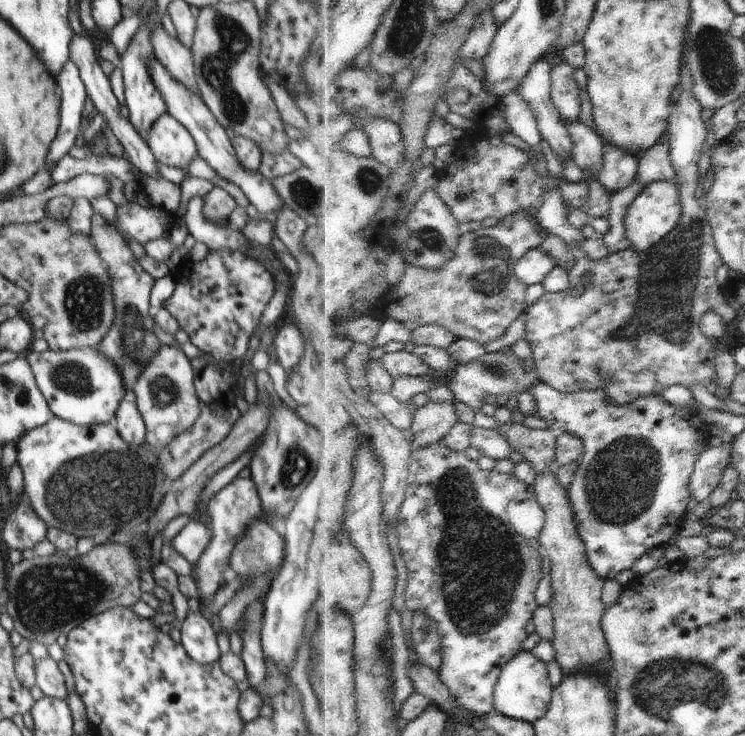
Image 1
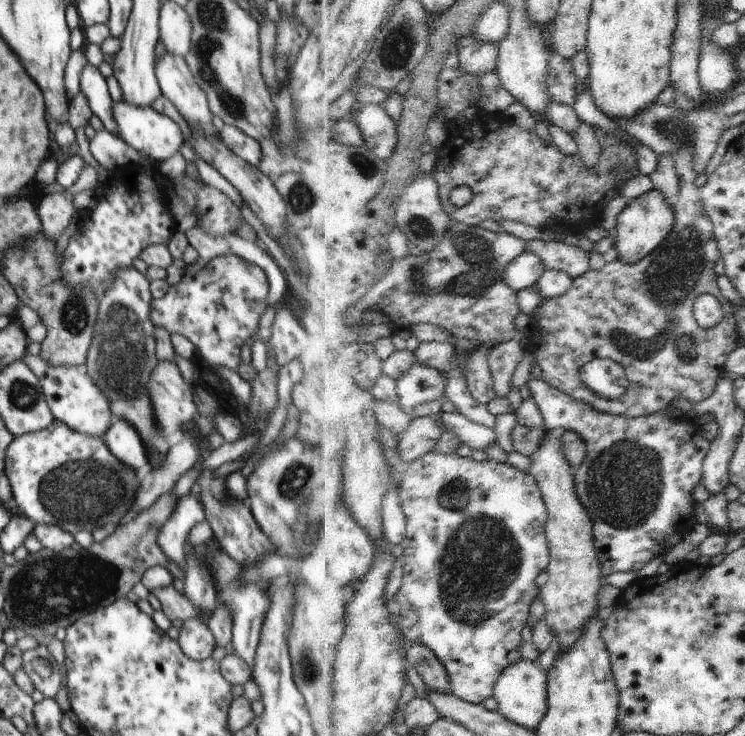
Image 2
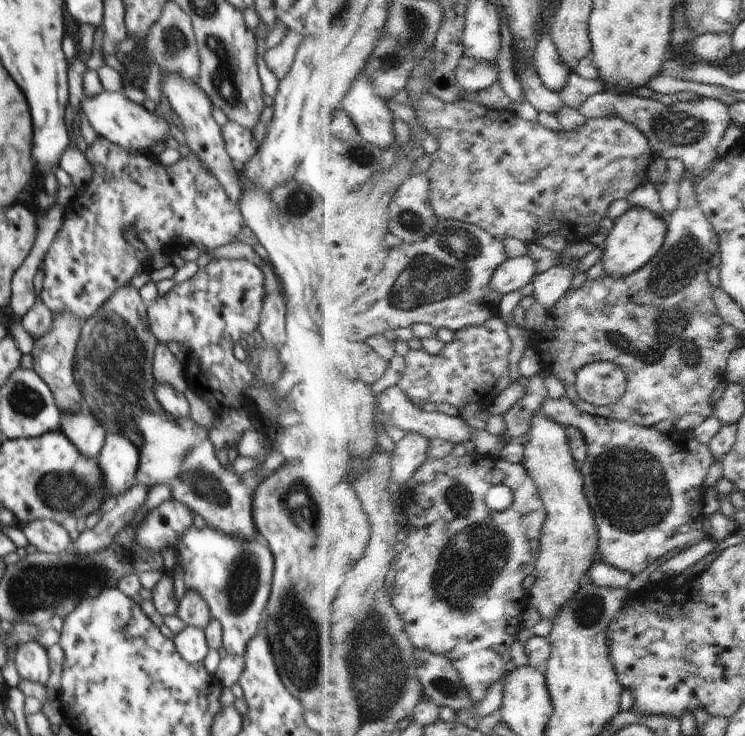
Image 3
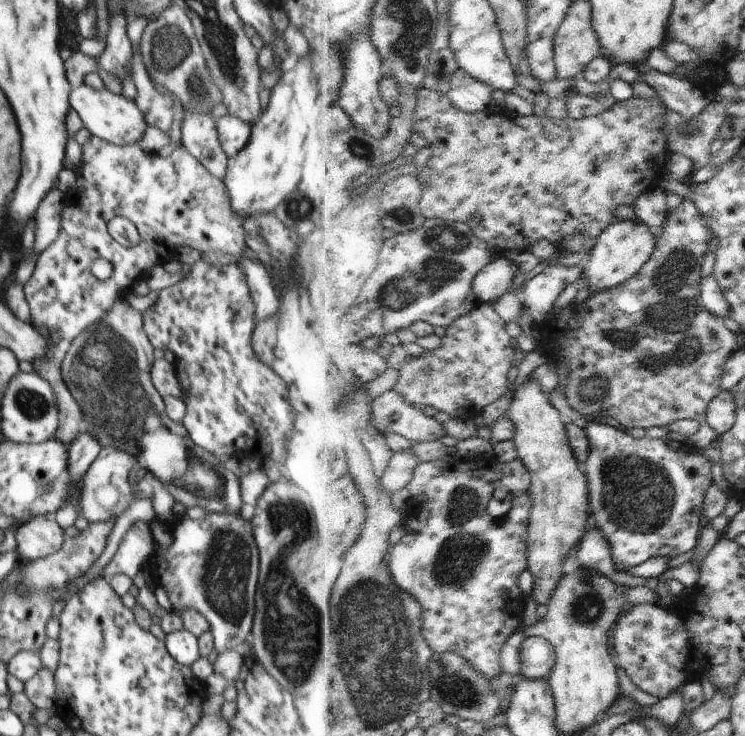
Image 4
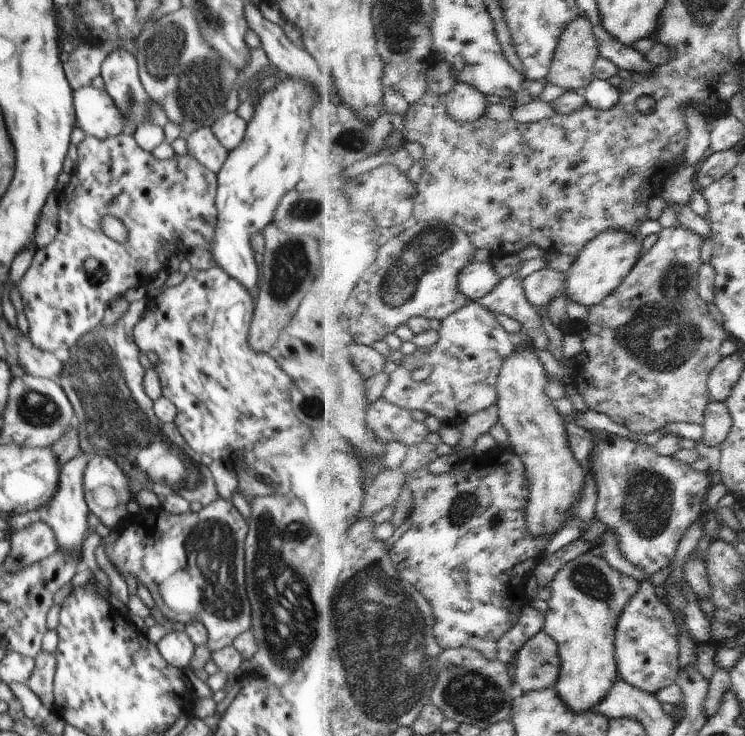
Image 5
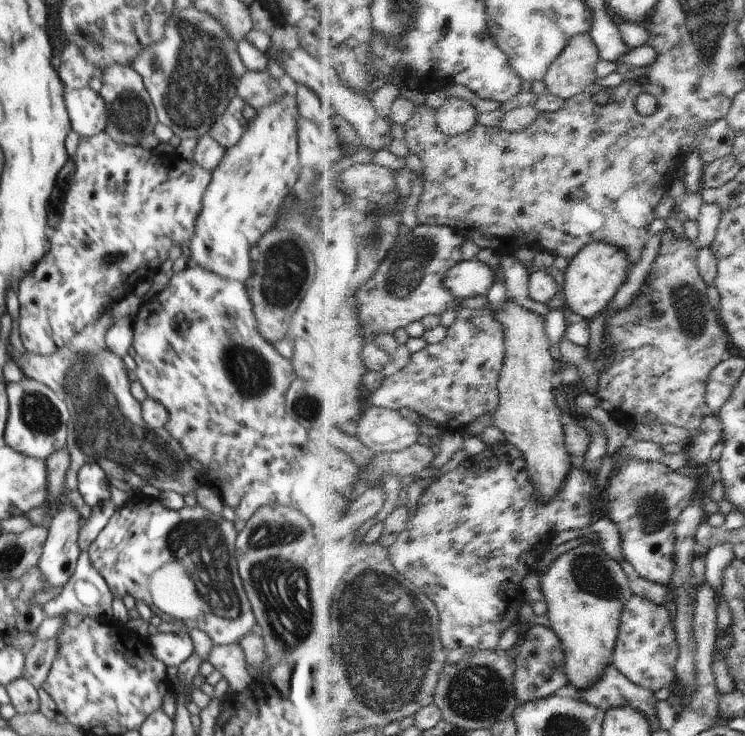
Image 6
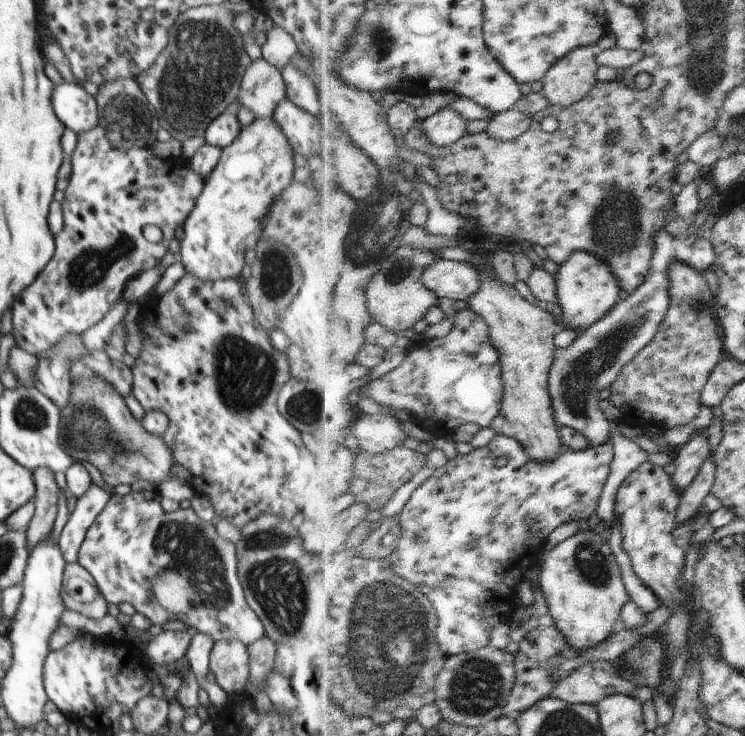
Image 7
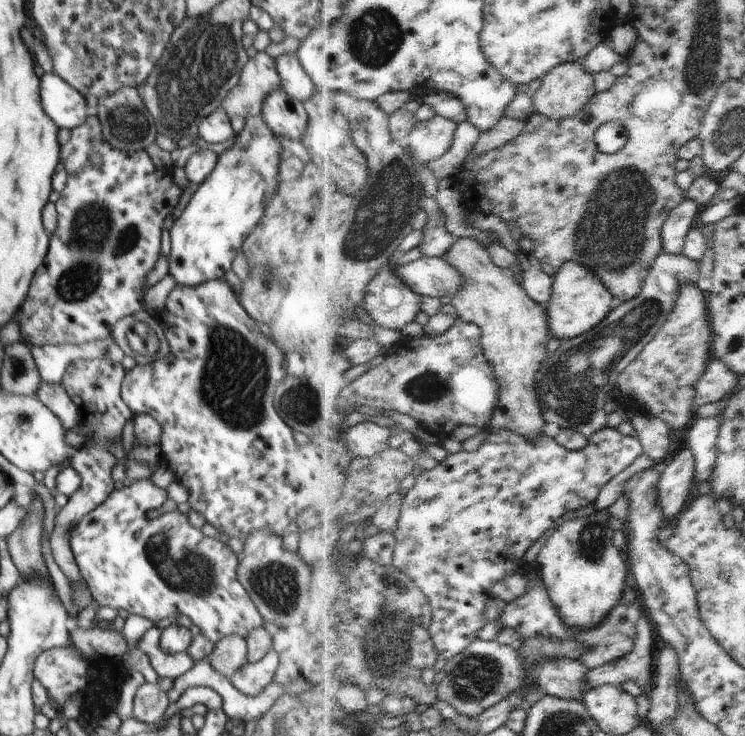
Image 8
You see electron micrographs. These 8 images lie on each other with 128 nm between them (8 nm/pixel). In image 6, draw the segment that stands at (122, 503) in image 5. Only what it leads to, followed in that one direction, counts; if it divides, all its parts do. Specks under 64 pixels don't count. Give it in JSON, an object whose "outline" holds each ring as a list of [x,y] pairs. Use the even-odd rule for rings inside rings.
{"outline":[[[96,461],[86,463],[80,468],[77,490],[90,508],[96,508],[102,502],[111,500],[110,487],[103,468],[100,468],[100,464],[96,464]]]}

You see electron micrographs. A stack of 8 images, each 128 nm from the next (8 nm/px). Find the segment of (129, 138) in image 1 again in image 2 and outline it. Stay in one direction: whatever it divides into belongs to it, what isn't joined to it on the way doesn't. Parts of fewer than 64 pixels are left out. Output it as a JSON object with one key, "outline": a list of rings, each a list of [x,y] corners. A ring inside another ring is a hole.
{"outline":[[[87,62],[80,73],[80,88],[88,99],[89,106],[94,114],[100,118],[105,129],[118,136],[116,122],[112,118],[112,100],[106,78],[100,73],[97,66]]]}

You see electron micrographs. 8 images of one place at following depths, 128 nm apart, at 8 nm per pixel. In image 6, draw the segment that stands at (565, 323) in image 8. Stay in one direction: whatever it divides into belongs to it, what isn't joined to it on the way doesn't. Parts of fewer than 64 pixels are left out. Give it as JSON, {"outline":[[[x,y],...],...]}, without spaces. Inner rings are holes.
{"outline":[[[608,242],[589,244],[575,259],[569,260],[563,288],[566,305],[570,306],[578,317],[593,320],[594,316],[605,312],[606,308],[613,304],[616,294],[626,284],[632,267],[630,256],[624,248]]]}

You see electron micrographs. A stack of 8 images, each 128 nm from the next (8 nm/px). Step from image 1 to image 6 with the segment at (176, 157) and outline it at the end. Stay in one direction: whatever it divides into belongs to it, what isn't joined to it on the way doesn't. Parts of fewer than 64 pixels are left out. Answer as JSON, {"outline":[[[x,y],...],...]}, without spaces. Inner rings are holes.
{"outline":[[[92,88],[65,91],[64,102],[70,118],[71,129],[80,137],[91,137],[105,132],[108,110],[104,98]]]}

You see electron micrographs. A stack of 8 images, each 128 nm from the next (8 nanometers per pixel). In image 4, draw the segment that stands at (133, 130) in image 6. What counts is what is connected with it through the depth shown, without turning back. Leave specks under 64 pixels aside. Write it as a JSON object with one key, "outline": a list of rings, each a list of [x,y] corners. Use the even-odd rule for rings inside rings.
{"outline":[[[109,14],[106,46],[97,58],[100,68],[116,74],[121,81],[130,74],[130,60],[134,54],[132,43],[126,35],[128,23],[125,14]]]}

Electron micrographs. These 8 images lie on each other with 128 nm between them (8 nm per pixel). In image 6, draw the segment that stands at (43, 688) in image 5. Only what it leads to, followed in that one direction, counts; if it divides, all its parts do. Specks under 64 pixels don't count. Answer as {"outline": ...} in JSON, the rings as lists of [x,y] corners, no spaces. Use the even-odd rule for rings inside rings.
{"outline":[[[57,638],[36,639],[33,648],[25,653],[24,676],[38,689],[46,682],[46,677],[58,650]]]}

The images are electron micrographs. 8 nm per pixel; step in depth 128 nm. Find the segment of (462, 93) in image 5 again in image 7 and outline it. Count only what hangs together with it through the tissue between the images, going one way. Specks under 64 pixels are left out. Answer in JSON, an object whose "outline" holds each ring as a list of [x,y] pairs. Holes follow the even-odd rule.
{"outline":[[[448,106],[424,121],[424,132],[435,146],[452,146],[468,134],[470,120],[466,120],[456,108]]]}

